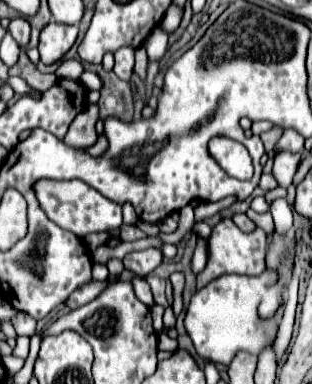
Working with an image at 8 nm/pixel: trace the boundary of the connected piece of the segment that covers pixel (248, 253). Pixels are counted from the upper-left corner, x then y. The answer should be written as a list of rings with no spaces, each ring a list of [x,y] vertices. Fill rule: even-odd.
[[[221,219],[209,235],[207,241],[207,265],[196,276],[196,289],[200,290],[211,283],[213,279],[225,275],[225,273],[241,273],[241,275],[261,275],[263,273],[263,255],[265,255],[267,235],[263,229],[255,227],[255,231],[245,233],[241,231],[231,219]]]

